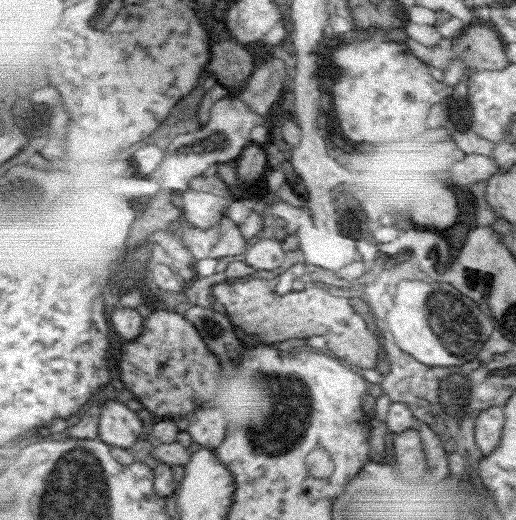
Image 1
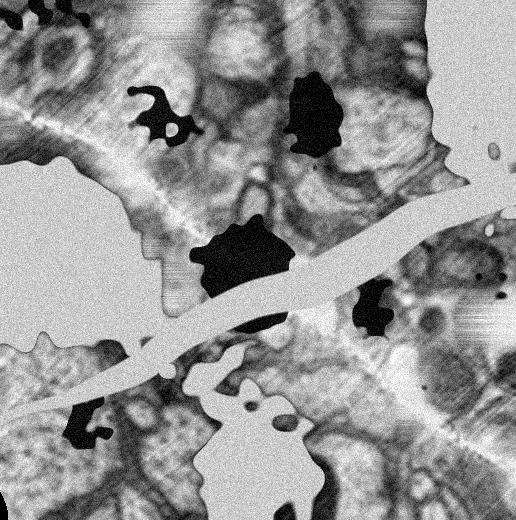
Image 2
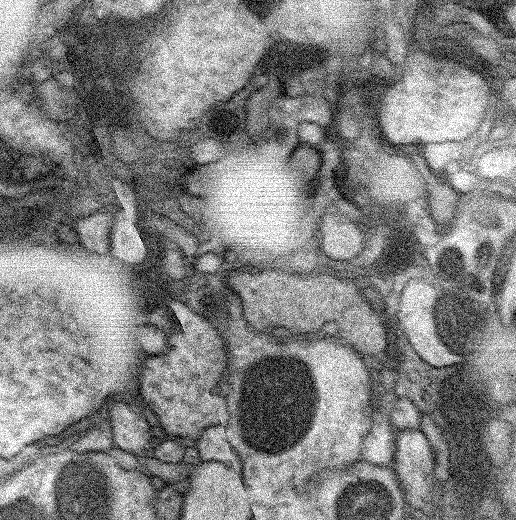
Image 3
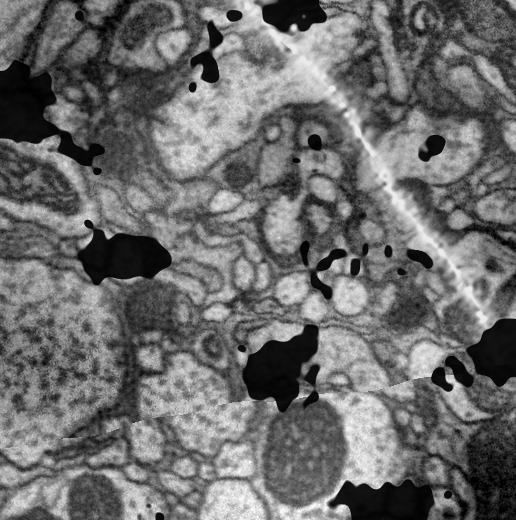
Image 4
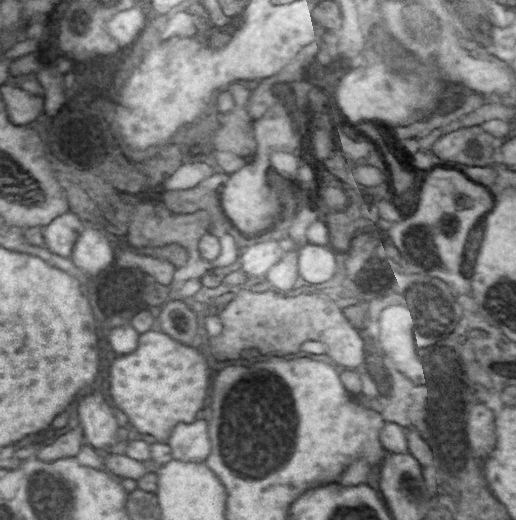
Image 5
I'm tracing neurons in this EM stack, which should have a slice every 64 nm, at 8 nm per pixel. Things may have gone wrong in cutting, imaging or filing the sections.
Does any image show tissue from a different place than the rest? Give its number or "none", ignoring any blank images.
none

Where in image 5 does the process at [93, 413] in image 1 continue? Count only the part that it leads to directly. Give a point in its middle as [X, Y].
[66, 448]

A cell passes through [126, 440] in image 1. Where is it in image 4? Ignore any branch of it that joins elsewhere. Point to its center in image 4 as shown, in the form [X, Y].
[146, 442]

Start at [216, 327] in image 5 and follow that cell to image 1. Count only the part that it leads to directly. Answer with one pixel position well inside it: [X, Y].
[280, 408]

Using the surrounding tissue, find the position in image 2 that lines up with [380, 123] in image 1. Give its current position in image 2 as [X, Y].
[379, 154]

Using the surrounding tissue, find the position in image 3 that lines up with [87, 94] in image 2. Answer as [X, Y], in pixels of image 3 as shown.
[152, 27]

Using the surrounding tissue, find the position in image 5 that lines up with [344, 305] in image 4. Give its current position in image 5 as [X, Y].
[312, 274]

